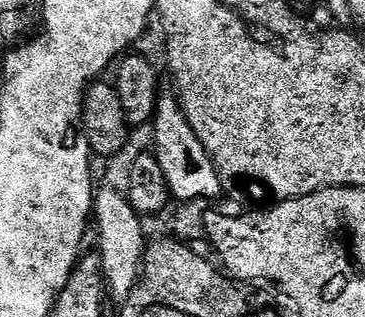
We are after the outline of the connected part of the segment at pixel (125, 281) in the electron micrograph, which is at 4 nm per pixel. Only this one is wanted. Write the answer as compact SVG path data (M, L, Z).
M103 189L93 199L93 223L99 226L97 253L103 262L103 277L110 298L126 301L143 273L143 256L149 246L149 239L143 236L144 220L135 212L130 198L124 192Z

